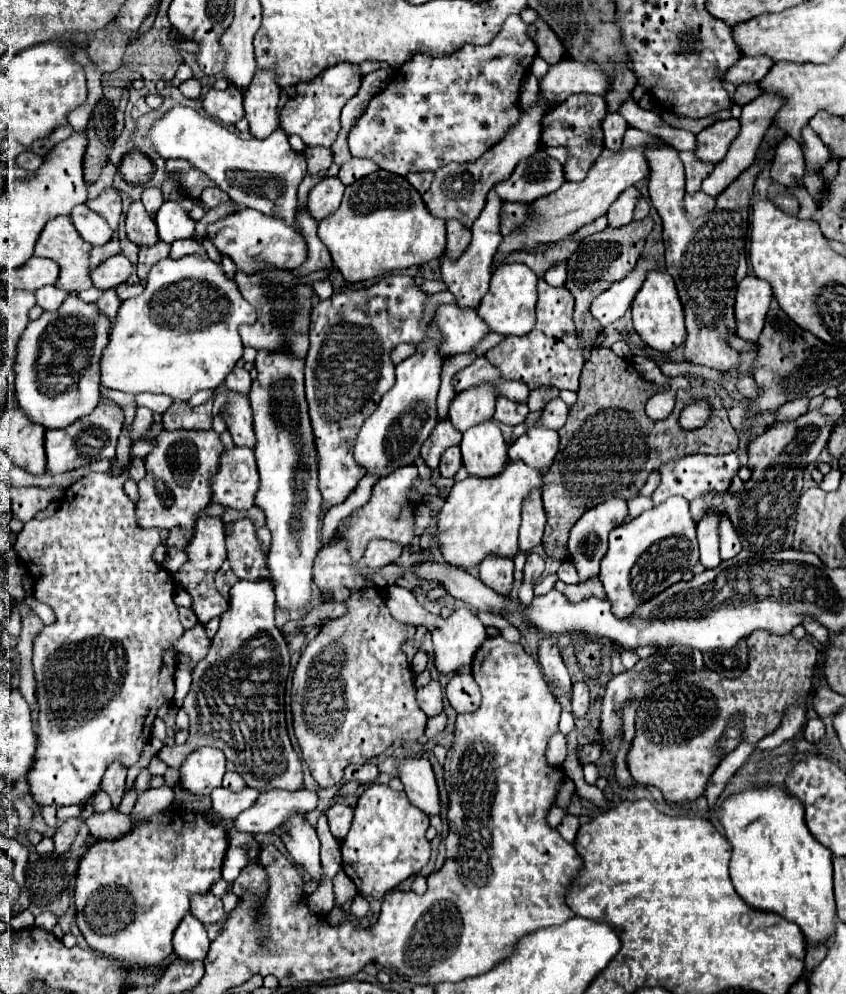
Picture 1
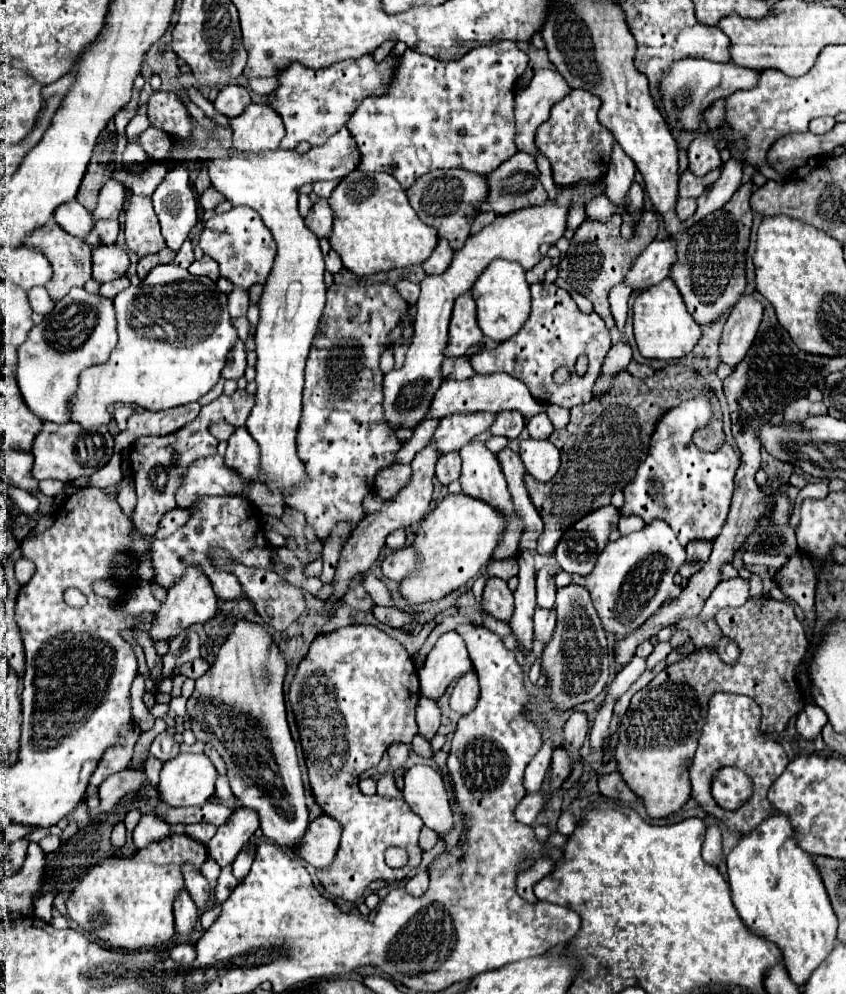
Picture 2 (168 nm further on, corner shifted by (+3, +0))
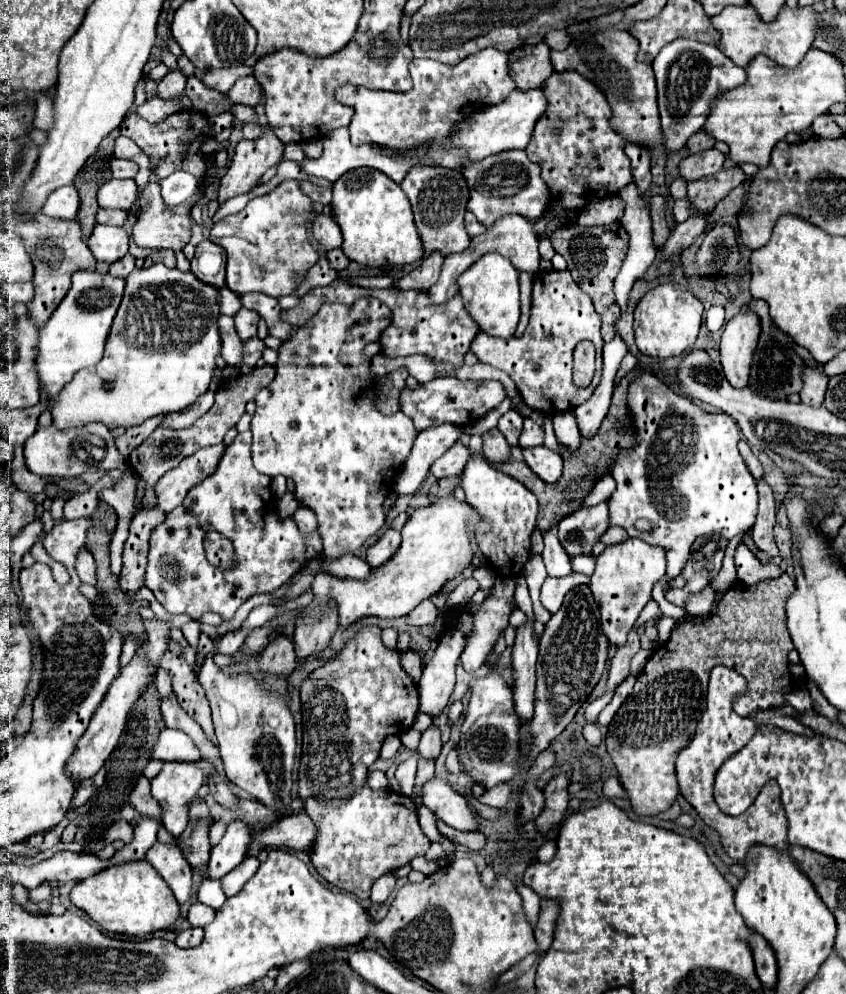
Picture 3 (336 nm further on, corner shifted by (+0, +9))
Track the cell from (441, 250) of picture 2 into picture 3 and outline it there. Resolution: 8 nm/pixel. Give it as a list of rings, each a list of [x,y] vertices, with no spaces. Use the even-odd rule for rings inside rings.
[[[432,253],[422,259],[422,263],[412,269],[412,273],[406,273],[402,279],[396,281],[398,289],[416,289],[416,291],[426,291],[430,285],[438,281],[440,269],[442,269],[444,257],[440,253]]]

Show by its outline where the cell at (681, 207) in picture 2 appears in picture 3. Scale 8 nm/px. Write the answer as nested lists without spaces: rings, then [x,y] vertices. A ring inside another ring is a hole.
[[[676,199],[674,201],[674,219],[678,223],[682,223],[688,217],[690,217],[690,201],[688,199]]]

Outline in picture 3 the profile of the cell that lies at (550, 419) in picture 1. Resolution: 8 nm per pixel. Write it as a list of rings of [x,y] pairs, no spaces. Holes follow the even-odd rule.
[[[524,419],[524,429],[520,435],[520,447],[532,447],[532,445],[542,445],[544,441],[544,429],[540,423],[534,419]]]

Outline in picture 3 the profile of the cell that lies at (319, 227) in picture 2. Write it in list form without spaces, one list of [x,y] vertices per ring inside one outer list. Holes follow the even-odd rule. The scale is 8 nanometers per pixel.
[[[318,213],[314,217],[314,237],[326,247],[326,251],[342,245],[340,227],[336,225],[334,217],[326,215],[326,213]]]

